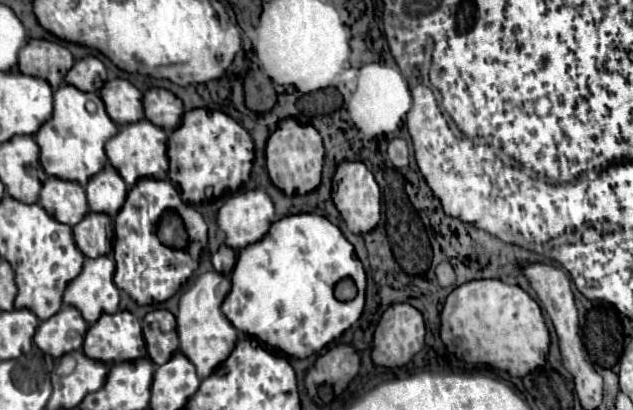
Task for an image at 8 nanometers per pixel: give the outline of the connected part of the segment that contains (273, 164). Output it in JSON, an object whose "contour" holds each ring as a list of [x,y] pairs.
{"contour":[[[284,118],[268,138],[266,146],[266,168],[270,180],[284,194],[308,194],[318,188],[324,162],[324,146],[314,126],[302,126],[294,118]]]}

